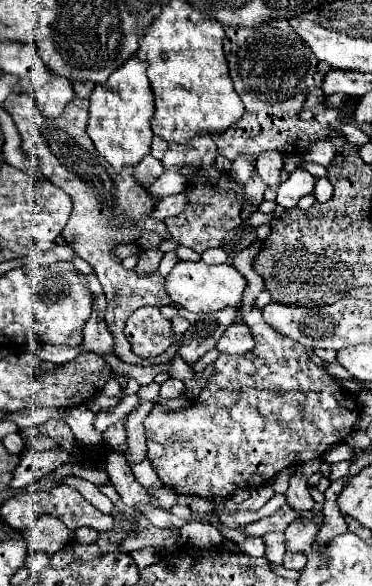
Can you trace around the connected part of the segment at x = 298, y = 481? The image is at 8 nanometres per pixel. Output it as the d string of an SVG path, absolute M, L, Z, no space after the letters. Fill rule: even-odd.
M316 458L316 460L310 460L310 462L304 462L296 468L294 472L294 478L290 480L290 488L286 490L286 498L288 498L288 506L294 508L296 512L308 512L312 510L314 506L314 500L312 496L308 494L308 486L306 486L306 480L318 472L322 466L322 460Z

